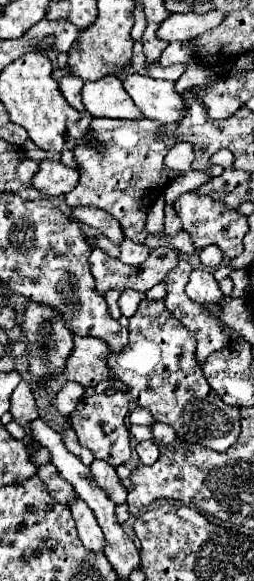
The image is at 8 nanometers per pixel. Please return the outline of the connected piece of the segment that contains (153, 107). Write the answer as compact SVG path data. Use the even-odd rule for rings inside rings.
M129 74L123 80L123 88L145 118L153 118L161 124L171 124L183 118L183 100L181 94L175 92L171 80Z

